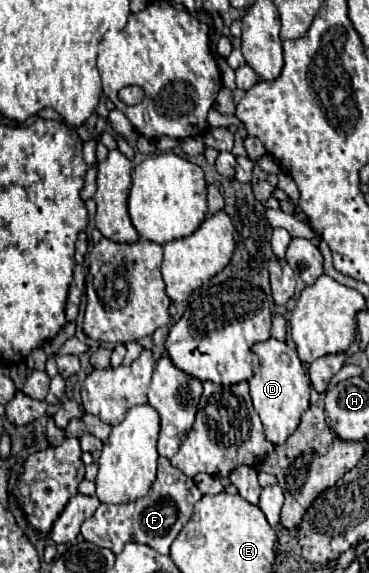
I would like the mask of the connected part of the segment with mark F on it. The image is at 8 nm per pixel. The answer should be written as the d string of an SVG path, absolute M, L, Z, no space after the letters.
M166 457L158 459L158 475L152 483L148 495L120 505L102 503L96 513L82 523L82 537L98 547L106 547L112 553L120 553L124 543L136 541L150 545L158 553L168 553L172 541L178 537L184 523L190 519L194 503L202 499L202 493L194 485L190 477L186 477L180 469L174 469Z

